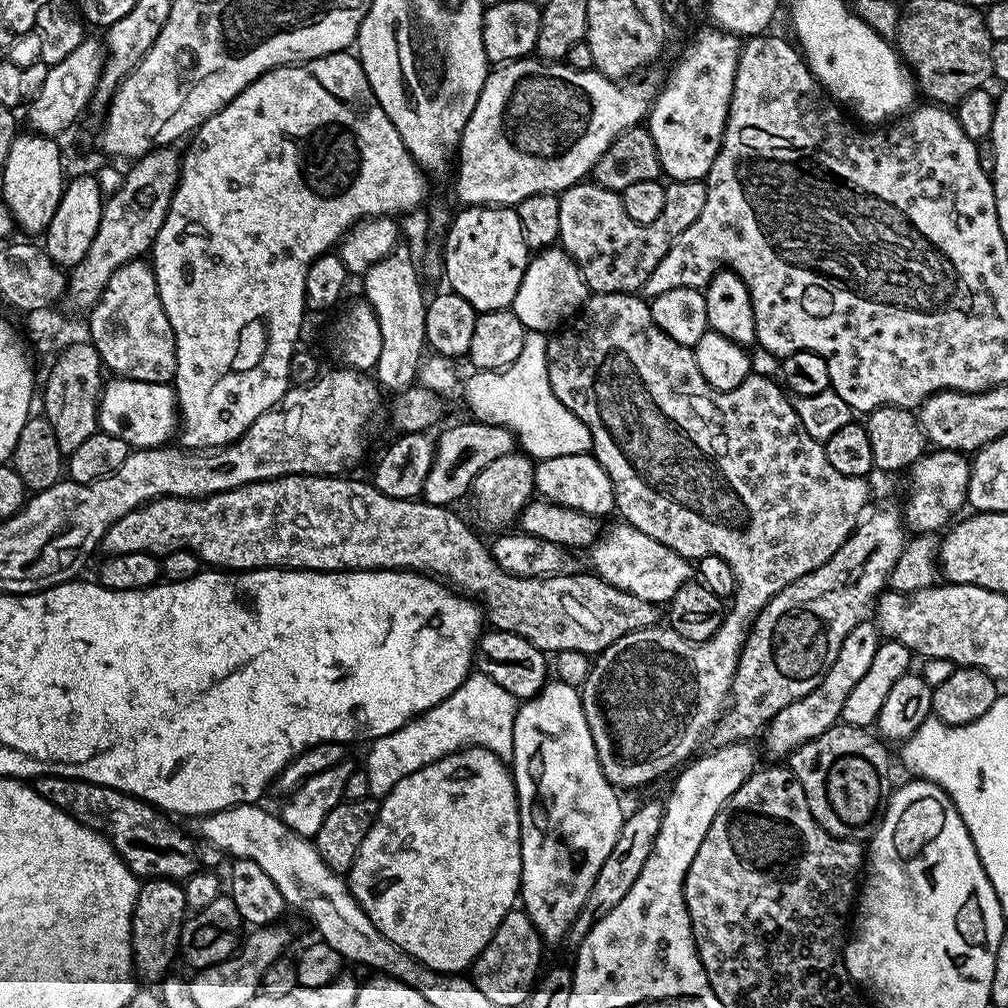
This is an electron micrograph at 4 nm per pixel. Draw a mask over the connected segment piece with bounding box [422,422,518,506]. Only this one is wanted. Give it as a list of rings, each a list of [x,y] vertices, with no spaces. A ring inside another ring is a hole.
[[[471,422],[472,424],[452,424],[439,437],[435,437],[436,457],[430,466],[430,474],[426,474],[426,482],[424,483],[424,491],[422,499],[428,504],[442,504],[445,506],[455,505],[455,500],[469,495],[472,479],[478,474],[478,470],[482,470],[482,466],[487,466],[490,462],[502,458],[502,454],[510,454],[517,451],[518,440],[513,432],[502,425],[491,424],[485,422]]]

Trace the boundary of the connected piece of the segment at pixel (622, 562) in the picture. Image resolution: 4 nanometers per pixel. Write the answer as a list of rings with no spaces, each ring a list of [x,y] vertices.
[[[619,523],[609,532],[607,529],[596,543],[591,545],[591,571],[610,586],[634,594],[634,598],[642,598],[657,606],[667,605],[668,601],[674,598],[674,594],[678,594],[678,590],[682,590],[682,586],[693,579],[693,561],[677,549],[662,546],[658,538],[642,534],[642,530],[638,530],[633,524]]]

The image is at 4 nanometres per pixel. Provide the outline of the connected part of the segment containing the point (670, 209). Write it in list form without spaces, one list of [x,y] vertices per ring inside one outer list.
[[[677,180],[666,187],[666,206],[662,214],[649,224],[636,224],[634,218],[622,210],[620,193],[611,192],[595,182],[581,182],[559,193],[559,247],[580,267],[582,278],[588,283],[589,293],[630,292],[643,289],[646,278],[662,262],[666,250],[694,223],[706,206],[707,183],[704,180]]]

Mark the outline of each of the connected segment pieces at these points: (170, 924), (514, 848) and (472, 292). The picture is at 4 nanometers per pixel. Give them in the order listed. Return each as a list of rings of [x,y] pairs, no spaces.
[[[148,878],[141,883],[132,911],[132,954],[135,971],[148,983],[145,985],[162,979],[178,960],[182,926],[189,912],[183,883],[163,878]]]
[[[461,750],[452,752],[440,760],[420,768],[417,772],[402,778],[393,789],[379,801],[380,806],[375,813],[372,826],[369,828],[362,846],[358,850],[356,860],[346,873],[346,883],[353,898],[360,904],[362,910],[369,916],[370,921],[389,939],[394,946],[402,949],[406,955],[412,956],[417,962],[435,971],[446,973],[463,973],[475,964],[480,951],[487,946],[494,930],[502,922],[507,912],[513,911],[520,891],[520,871],[522,858],[520,857],[520,817],[500,816],[494,805],[488,804],[484,808],[484,800],[504,800],[508,796],[508,780],[510,784],[510,768],[507,763],[500,760],[493,752],[487,750]]]
[[[468,206],[457,216],[451,217],[450,223],[446,229],[448,237],[444,240],[444,252],[442,251],[442,276],[448,279],[447,287],[451,291],[458,293],[462,298],[466,298],[466,302],[470,302],[470,306],[476,308],[477,313],[493,312],[494,310],[502,310],[503,308],[511,309],[514,298],[518,294],[518,286],[522,282],[522,274],[526,270],[530,259],[530,249],[526,246],[524,235],[522,234],[522,222],[518,218],[515,207],[512,206]]]

